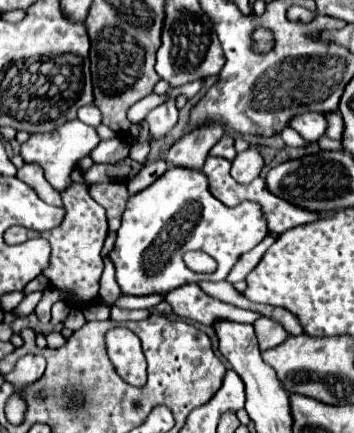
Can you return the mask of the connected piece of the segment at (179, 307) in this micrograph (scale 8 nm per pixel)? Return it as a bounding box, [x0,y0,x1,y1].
[164,284,262,326]

